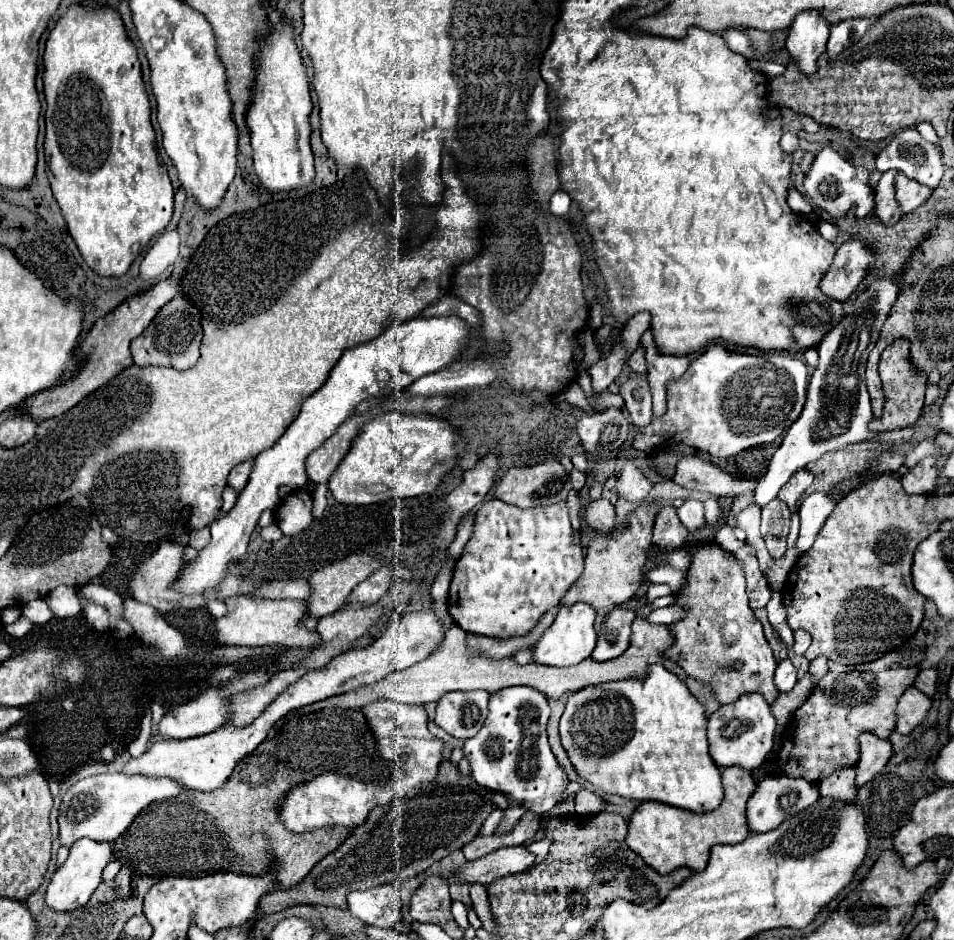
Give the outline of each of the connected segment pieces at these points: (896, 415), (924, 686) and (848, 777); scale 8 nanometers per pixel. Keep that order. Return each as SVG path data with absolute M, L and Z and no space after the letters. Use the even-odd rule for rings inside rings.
M896 340L886 348L886 360L880 360L880 378L884 384L884 410L882 416L872 416L870 420L870 430L874 432L886 432L886 430L896 430L896 428L906 428L912 426L924 406L924 390L926 390L926 380L928 374L918 370L910 358L910 340Z
M926 668L918 674L918 678L914 680L914 686L924 692L926 696L932 696L934 694L934 688L936 688L936 670L934 668Z
M844 768L836 770L832 776L824 778L818 784L820 798L834 798L840 802L852 802L856 796L856 786L854 786L854 768Z

